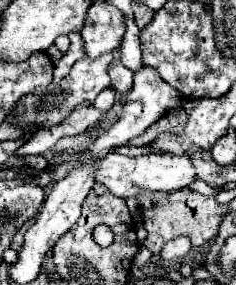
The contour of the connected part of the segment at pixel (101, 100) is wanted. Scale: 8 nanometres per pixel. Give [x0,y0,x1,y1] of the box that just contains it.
[95,88,115,110]

